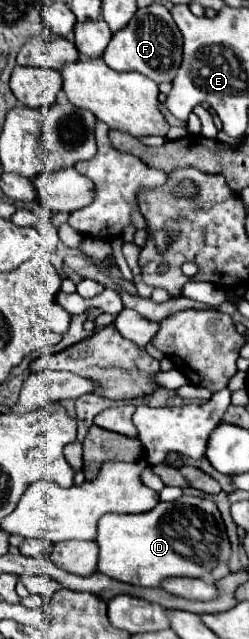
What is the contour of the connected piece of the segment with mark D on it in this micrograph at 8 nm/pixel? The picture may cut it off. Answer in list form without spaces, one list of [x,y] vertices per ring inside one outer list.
[[[183,495],[181,499],[171,503],[159,503],[153,511],[139,515],[107,513],[99,519],[95,541],[99,545],[99,571],[117,581],[141,587],[161,587],[161,581],[169,577],[205,577],[219,563],[229,563],[231,557],[229,537],[217,505],[205,497],[189,495]]]

